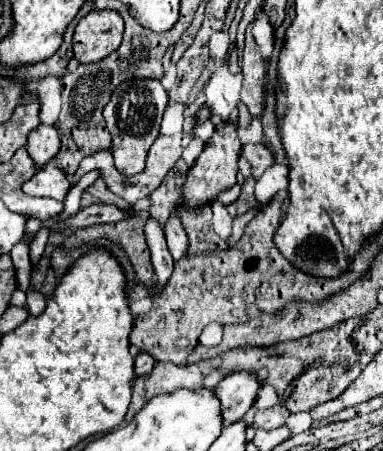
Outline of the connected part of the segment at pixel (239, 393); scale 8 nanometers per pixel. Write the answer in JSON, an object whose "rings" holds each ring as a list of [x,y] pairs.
{"rings":[[[234,372],[214,388],[214,396],[222,404],[224,426],[242,420],[242,416],[252,408],[258,390],[260,380],[248,372]]]}

